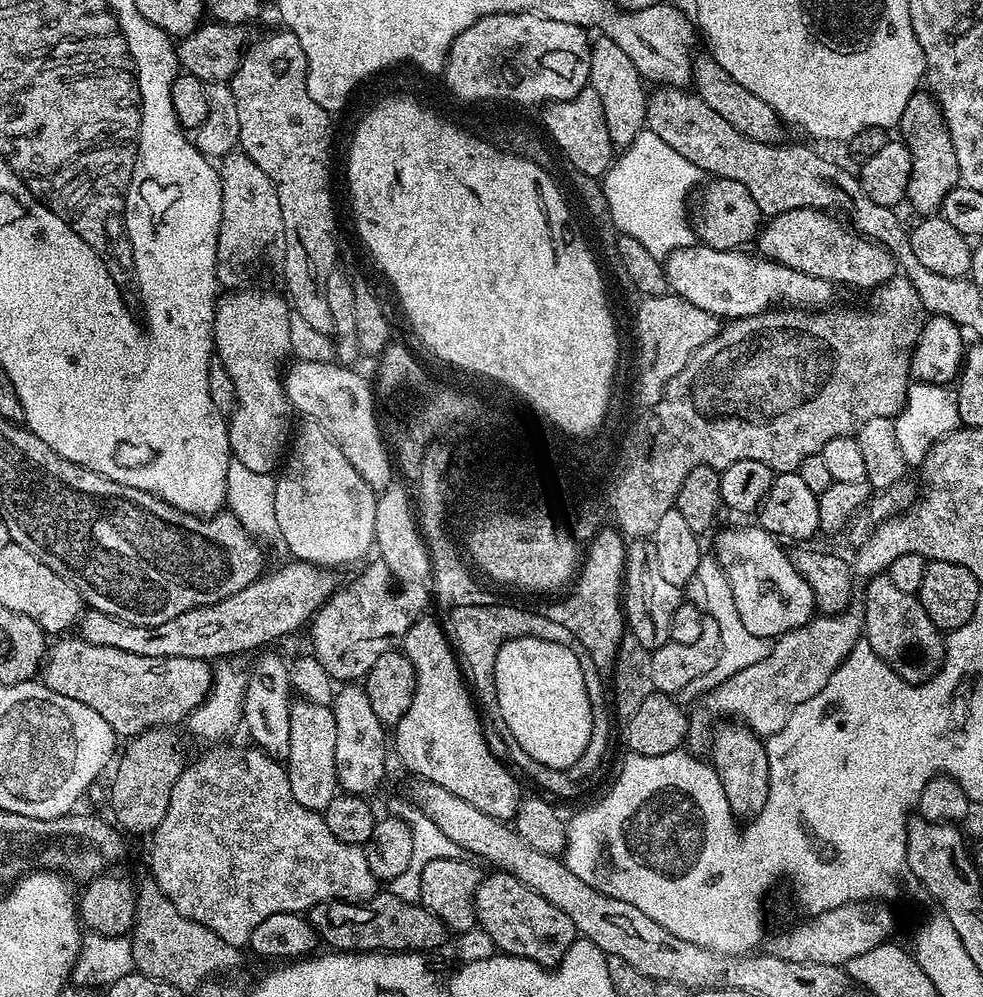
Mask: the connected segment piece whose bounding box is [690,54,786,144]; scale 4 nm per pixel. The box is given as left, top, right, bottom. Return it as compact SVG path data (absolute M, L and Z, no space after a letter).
M697 55L693 59L690 81L691 87L696 95L702 98L702 102L706 102L706 106L715 110L725 122L730 122L730 126L734 126L738 134L746 134L746 138L754 138L754 142L781 143L785 139L786 125L779 114L766 102L762 102L758 94L750 94L746 86L738 86L738 82L734 82L734 78L730 78L730 74L726 74L726 70L722 70L722 66L718 66L718 62L713 60L711 55L703 55Z

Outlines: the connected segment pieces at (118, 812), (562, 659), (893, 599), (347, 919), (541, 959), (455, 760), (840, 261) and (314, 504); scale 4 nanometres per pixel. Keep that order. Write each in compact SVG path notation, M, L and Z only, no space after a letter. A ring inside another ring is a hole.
M168 726L148 728L131 737L125 748L123 745L120 765L118 760L116 777L112 780L112 812L116 815L115 823L125 833L155 833L162 818L166 818L166 806L170 806L174 782L178 782L186 767L186 759L180 753L180 740L172 732L175 731Z
M516 637L506 641L498 650L493 672L498 710L506 722L508 735L522 746L522 750L526 750L526 754L530 754L530 758L534 758L534 762L565 770L583 760L592 729L592 707L584 681L584 664L577 649L572 648L559 644L554 638Z
M887 574L873 576L864 588L863 635L866 643L906 682L924 684L944 665L945 637L930 622L926 610L911 592L897 590Z
M390 890L377 891L369 900L349 902L337 900L308 909L307 920L316 928L316 935L337 952L419 952L432 954L435 948L450 940L446 925L419 904L398 898Z
M492 870L481 879L476 891L476 922L478 927L486 930L490 938L494 938L497 949L510 956L521 956L533 960L535 964L555 966L570 950L570 946L578 939L574 922L558 910L558 906L550 906L542 894L530 890L518 878L508 872Z
M431 614L418 617L406 630L402 651L416 671L416 685L410 708L394 725L401 762L413 772L413 777L444 786L450 794L458 794L458 798L478 806L487 816L511 821L520 809L522 791L508 773L509 765L495 756L486 742L481 713L449 643L445 625Z
M799 208L771 217L755 237L755 251L766 260L775 260L814 278L840 284L872 284L879 286L897 275L898 265L892 253L876 241L867 239L847 227L835 224L827 211Z
M304 422L304 425L300 429L298 428L294 432L294 443L291 445L290 451L287 453L286 459L283 461L282 467L276 476L274 514L278 518L279 539L284 539L285 546L293 552L291 555L295 559L305 560L307 564L315 564L317 567L331 568L330 566L340 566L342 564L350 564L354 560L360 560L368 551L371 553L374 548L376 539L374 534L374 510L376 509L377 493L369 488L368 483L362 478L362 474L358 474L358 470L354 470L354 466L350 466L350 461L346 458L346 454L342 454L342 450L332 441L332 437L328 435L328 430L323 424L319 422Z

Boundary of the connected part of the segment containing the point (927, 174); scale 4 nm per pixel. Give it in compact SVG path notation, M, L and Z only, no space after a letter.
M917 90L910 98L910 102L906 102L906 110L902 110L898 132L904 145L910 150L912 159L907 203L909 205L912 203L913 210L920 212L919 214L939 213L946 194L950 194L950 190L958 187L961 178L958 170L958 154L954 154L954 142L950 138L950 130L931 92Z

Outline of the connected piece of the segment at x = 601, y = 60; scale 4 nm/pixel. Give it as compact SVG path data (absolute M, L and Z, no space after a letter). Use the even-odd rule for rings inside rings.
M597 35L589 45L586 78L589 87L602 101L602 110L613 147L623 150L632 144L647 123L647 91L644 79L634 62L609 36Z

